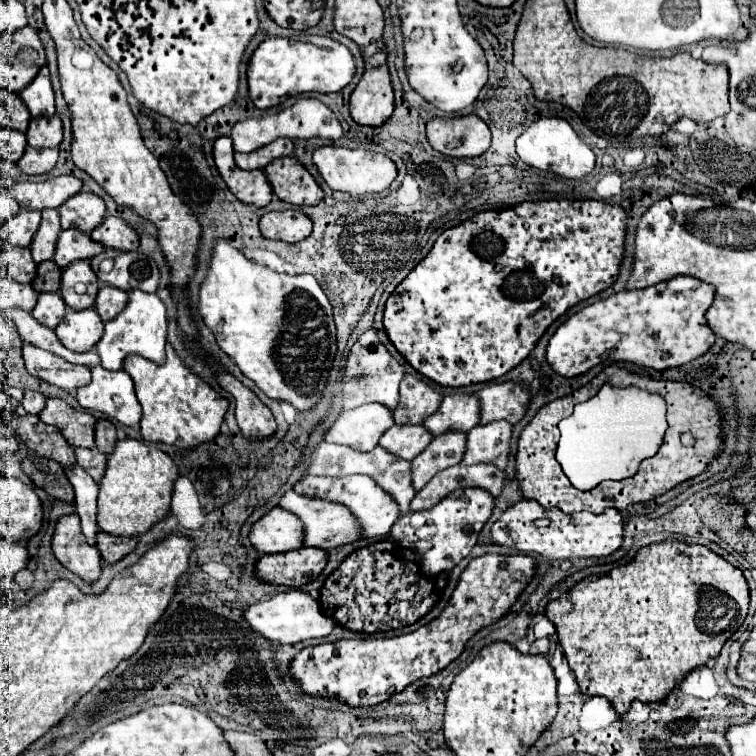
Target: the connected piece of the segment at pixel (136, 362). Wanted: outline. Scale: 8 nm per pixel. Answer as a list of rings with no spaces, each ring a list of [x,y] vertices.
[[[172,345],[166,349],[168,359],[164,365],[156,365],[148,359],[142,359],[140,355],[130,355],[124,361],[124,369],[132,377],[136,397],[144,409],[140,433],[144,441],[166,443],[178,449],[194,449],[220,435],[220,425],[230,403],[228,399],[220,397],[208,383],[196,377],[188,367],[184,367]]]

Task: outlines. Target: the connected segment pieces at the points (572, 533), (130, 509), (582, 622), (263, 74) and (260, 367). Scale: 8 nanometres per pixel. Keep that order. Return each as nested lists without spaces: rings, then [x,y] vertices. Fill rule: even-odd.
[[[520,501],[518,505],[506,509],[502,517],[492,525],[492,541],[502,547],[520,549],[526,553],[536,553],[548,559],[576,559],[576,557],[608,557],[622,547],[624,541],[624,521],[622,513],[616,509],[606,509],[600,515],[580,511],[566,515],[560,509],[544,509],[536,501]],[[544,519],[546,523],[538,523]]]
[[[134,439],[118,441],[114,453],[108,457],[106,475],[100,481],[98,495],[100,529],[116,537],[132,537],[146,533],[170,513],[170,499],[174,491],[174,481],[178,477],[180,477],[178,467],[164,451],[148,447]]]
[[[656,543],[642,547],[634,561],[614,567],[606,575],[590,575],[572,591],[550,601],[546,617],[556,625],[558,643],[576,677],[580,693],[604,697],[618,717],[630,711],[632,701],[664,701],[694,669],[720,655],[722,645],[736,633],[748,615],[750,593],[740,569],[702,545]]]
[[[302,35],[302,37],[270,37],[264,43],[258,45],[258,49],[252,53],[250,61],[248,61],[248,95],[252,99],[252,103],[258,109],[270,109],[280,105],[284,99],[298,95],[298,93],[308,93],[308,91],[316,91],[316,93],[334,93],[344,89],[352,77],[356,73],[356,65],[352,59],[352,53],[338,41],[330,39],[330,37],[318,37],[318,35]]]
[[[226,241],[214,247],[208,277],[200,287],[200,315],[212,329],[220,349],[228,353],[240,371],[252,379],[270,399],[288,401],[298,411],[310,411],[318,405],[326,375],[336,355],[336,327],[330,301],[312,275],[282,275],[246,259]]]

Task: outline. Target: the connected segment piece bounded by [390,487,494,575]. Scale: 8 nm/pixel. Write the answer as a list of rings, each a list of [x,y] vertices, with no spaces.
[[[466,487],[466,489],[458,489],[454,493],[450,493],[448,497],[444,497],[440,503],[436,503],[434,507],[420,511],[420,525],[412,525],[412,517],[416,515],[414,511],[410,511],[408,515],[404,515],[402,519],[396,521],[396,525],[392,527],[392,539],[398,541],[404,547],[412,547],[418,539],[428,539],[432,541],[432,549],[426,551],[422,555],[422,571],[426,575],[436,575],[442,571],[450,571],[452,567],[456,567],[464,557],[470,555],[472,547],[478,541],[478,535],[484,527],[484,523],[490,519],[494,509],[494,497],[480,487]]]

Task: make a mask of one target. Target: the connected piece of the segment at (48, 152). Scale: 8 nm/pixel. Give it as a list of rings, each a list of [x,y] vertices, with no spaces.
[[[26,147],[22,159],[18,161],[18,167],[26,175],[42,175],[48,173],[58,161],[58,149],[34,149]]]

